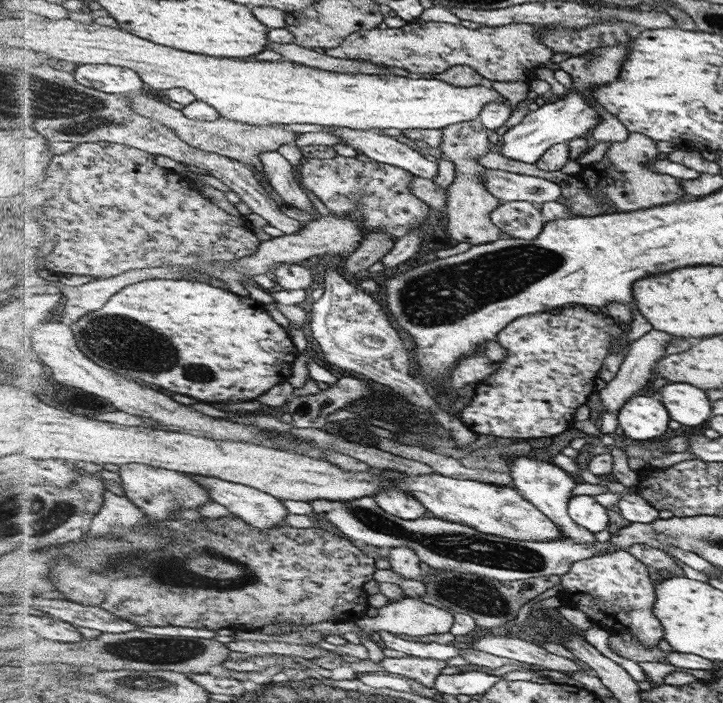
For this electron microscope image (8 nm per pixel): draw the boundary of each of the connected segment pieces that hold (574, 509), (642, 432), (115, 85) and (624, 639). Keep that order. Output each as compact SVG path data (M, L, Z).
M572 495L567 504L567 511L576 524L594 534L606 530L610 521L607 509L598 504L594 496Z
M632 396L618 411L617 419L628 438L644 443L668 432L668 411L658 396Z
M85 64L74 73L80 84L110 94L137 94L144 88L140 73L124 66Z
M614 633L607 640L607 644L610 645L610 649L614 653L633 660L634 662L664 662L668 652L662 650L658 645L654 647L642 647L642 643L632 637L632 635L626 635L626 633Z

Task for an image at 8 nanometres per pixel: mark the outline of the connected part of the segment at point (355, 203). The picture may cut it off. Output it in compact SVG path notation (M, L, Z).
M336 155L334 158L302 157L298 166L300 184L310 190L316 198L333 214L348 216L350 212L360 212L362 216L362 234L384 232L396 241L406 236L412 228L418 228L426 222L430 214L430 205L412 193L410 182L415 175L404 167L383 162L363 162L356 157Z

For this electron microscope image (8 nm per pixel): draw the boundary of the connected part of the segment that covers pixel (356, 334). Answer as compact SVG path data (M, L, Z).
M328 268L324 278L324 293L315 302L315 311L310 314L310 334L320 345L326 361L338 368L363 374L370 380L388 386L410 402L423 406L432 418L449 431L456 446L464 448L476 442L478 434L464 424L457 415L440 408L422 382L416 382L410 375L410 354L400 334L392 328L382 306L364 290L350 285L334 268Z

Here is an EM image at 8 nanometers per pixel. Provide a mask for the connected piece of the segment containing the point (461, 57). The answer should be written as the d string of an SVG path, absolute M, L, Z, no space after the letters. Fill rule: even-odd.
M407 21L400 28L361 30L349 34L340 46L332 49L325 49L325 54L332 58L368 60L373 63L380 63L386 66L397 66L405 68L409 72L428 74L435 76L444 72L451 66L470 65L482 78L496 82L506 81L524 81L526 76L534 74L535 70L541 65L548 65L552 55L552 50L544 46L540 40L541 33L544 31L544 25L525 25L522 23L505 24L504 26L480 26L478 29L469 29L468 27L451 24L446 22L427 22Z

